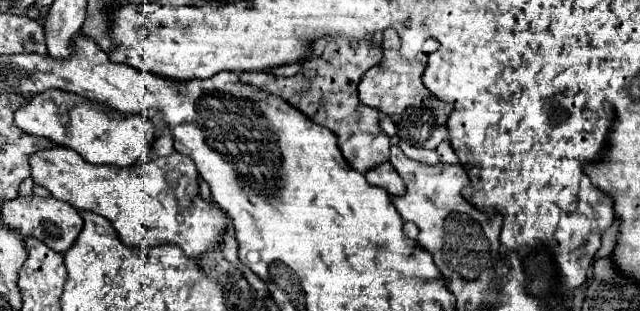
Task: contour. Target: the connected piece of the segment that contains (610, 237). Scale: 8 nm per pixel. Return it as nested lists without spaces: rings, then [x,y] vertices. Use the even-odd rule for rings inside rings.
[[[616,219],[615,222],[611,225],[611,227],[603,233],[601,238],[601,247],[595,254],[593,262],[601,257],[606,257],[611,254],[615,246],[616,237],[619,232],[619,227],[619,220]]]

